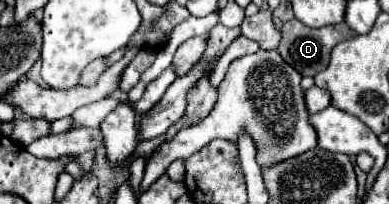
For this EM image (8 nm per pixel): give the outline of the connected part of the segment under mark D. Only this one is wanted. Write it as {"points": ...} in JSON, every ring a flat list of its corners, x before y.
{"points":[[288,20,284,22,282,30,280,30,282,38,280,38,280,46,278,52,282,54,282,58,294,66,302,76,316,76,318,72,322,72,328,66,330,60,330,52,332,48,348,38,354,38,356,32,350,30,346,24,334,24,334,26,324,26,324,28,308,28,304,26,300,20]]}

